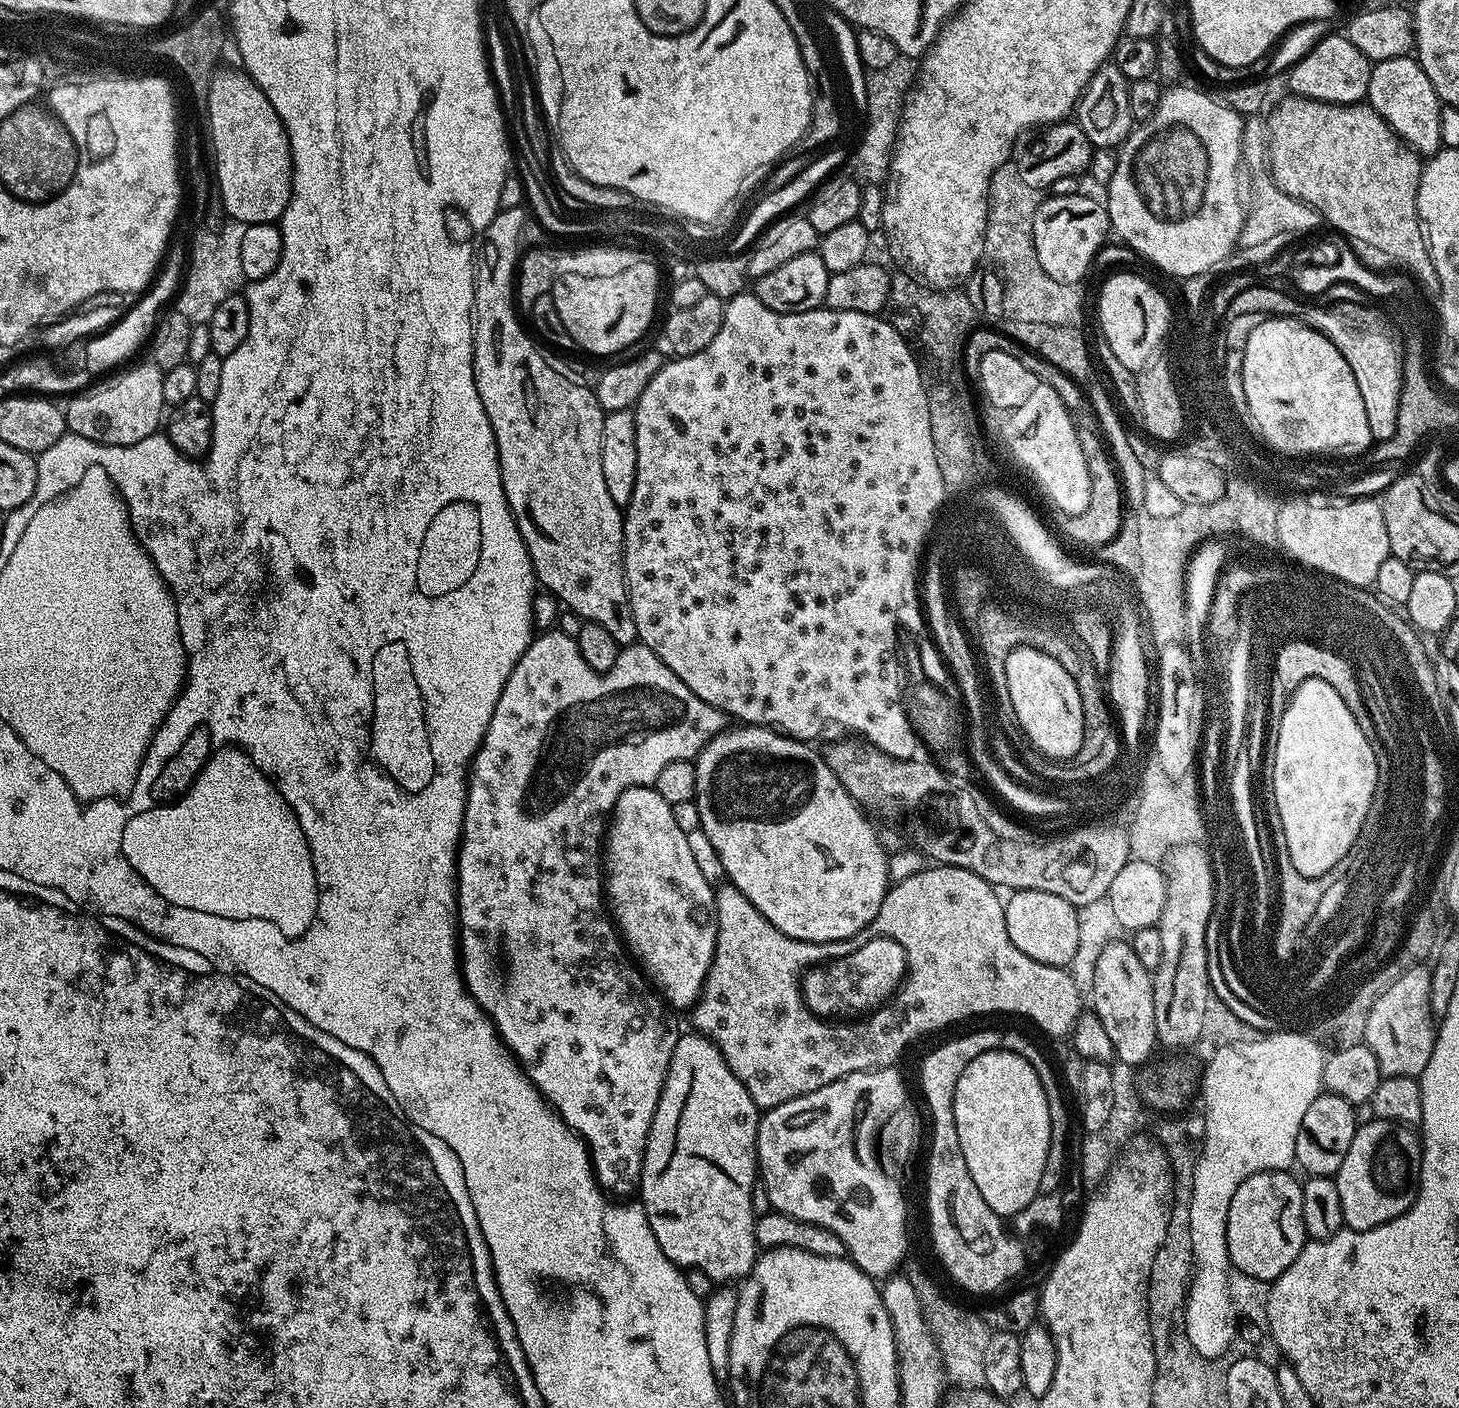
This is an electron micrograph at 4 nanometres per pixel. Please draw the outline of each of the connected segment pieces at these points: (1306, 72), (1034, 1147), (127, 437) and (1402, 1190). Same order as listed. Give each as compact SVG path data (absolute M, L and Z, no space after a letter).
M1328 34L1323 40L1320 40L1316 46L1309 53L1305 54L1300 61L1293 65L1290 71L1287 73L1286 78L1288 78L1288 84L1293 93L1296 93L1300 96L1309 96L1312 100L1326 100L1331 104L1337 106L1343 106L1345 104L1359 104L1365 99L1368 95L1368 87L1370 86L1370 74L1372 73L1373 61L1370 61L1366 58L1366 54L1362 54L1362 50L1358 50L1358 46L1354 46L1354 42L1348 40L1347 35L1340 34L1340 36L1333 36L1333 34Z
M992 1046L960 1069L955 1081L956 1089L952 1099L954 1122L970 1178L974 1178L978 1194L982 1194L986 1206L990 1206L997 1216L1019 1217L1041 1191L1040 1172L1046 1169L1046 1154L1050 1148L1048 1103L1040 1091L1038 1074L1034 1074L1034 1066L1030 1066L1026 1058L999 1046Z
M151 362L123 372L109 375L103 381L104 388L96 388L85 396L76 396L66 404L66 428L71 435L108 448L129 448L132 444L152 438L160 424L160 415L166 411L160 398L164 373Z
M1372 1118L1368 1124L1357 1127L1354 1142L1350 1142L1350 1150L1346 1150L1346 1158L1335 1177L1347 1227L1357 1230L1376 1228L1411 1208L1416 1200L1418 1180L1415 1175L1408 1176L1408 1164L1400 1147L1411 1142L1412 1132L1411 1127L1397 1127L1393 1121L1379 1118Z

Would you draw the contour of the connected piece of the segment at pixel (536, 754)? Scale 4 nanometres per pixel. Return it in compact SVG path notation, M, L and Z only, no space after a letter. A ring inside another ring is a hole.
M548 630L540 634L544 636L537 635L516 663L515 670L510 674L498 698L498 706L490 718L490 726L480 743L480 751L476 754L474 767L470 772L468 801L464 807L464 834L458 853L458 920L476 936L468 936L465 940L463 937L462 952L468 957L463 957L462 966L466 971L469 989L474 993L481 1008L492 1017L504 1043L512 1049L513 1055L527 1069L528 1076L567 1122L569 1128L587 1144L599 1183L609 1186L608 1184L616 1184L619 1180L635 1181L639 1177L648 1131L668 1073L668 1063L676 1045L677 1033L668 1029L668 1020L664 1017L665 1005L661 997L653 991L641 969L630 959L602 903L602 837L606 832L605 817L611 813L616 799L627 788L655 785L658 774L662 774L662 770L670 766L670 762L695 761L700 751L715 736L725 731L726 717L723 712L694 695L676 677L674 670L666 667L658 658L658 654L654 654L654 650L650 650L645 644L633 642L621 647L618 658L608 670L595 672L586 662L586 658L582 658L575 639L569 633L567 636L564 632L556 631ZM484 948L493 948L500 955L500 960L484 960Z

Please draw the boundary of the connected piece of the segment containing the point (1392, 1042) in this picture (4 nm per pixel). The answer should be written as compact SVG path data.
M1410 966L1369 1011L1366 1043L1376 1051L1384 1076L1419 1075L1434 1050L1438 1024L1431 1008L1431 971L1420 967Z

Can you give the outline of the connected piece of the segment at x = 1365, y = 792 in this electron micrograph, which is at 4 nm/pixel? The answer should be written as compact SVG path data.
M1308 679L1301 683L1296 692L1292 693L1287 702L1287 708L1278 716L1278 727L1276 728L1274 762L1270 769L1272 775L1272 792L1271 799L1274 801L1275 807L1283 811L1284 823L1286 827L1286 835L1290 838L1292 845L1292 860L1298 864L1301 873L1316 874L1327 877L1330 870L1327 870L1328 864L1335 865L1337 859L1345 854L1345 849L1351 847L1353 841L1359 837L1359 832L1363 828L1363 821L1367 816L1369 801L1375 796L1376 788L1376 764L1374 750L1368 745L1364 736L1360 733L1358 722L1352 719L1350 710L1343 704L1342 698L1339 697L1338 690L1334 690L1327 682L1316 679Z

